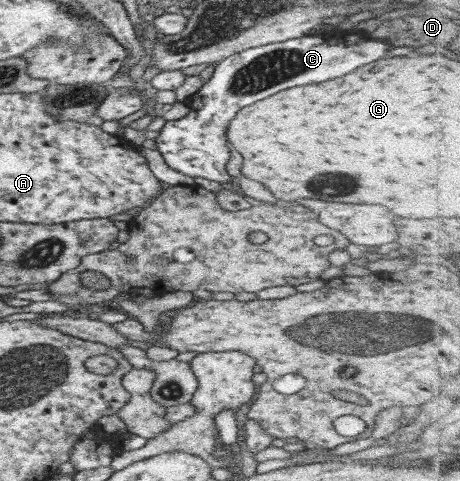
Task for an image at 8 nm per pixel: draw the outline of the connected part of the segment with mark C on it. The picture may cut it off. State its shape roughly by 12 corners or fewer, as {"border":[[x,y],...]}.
{"border":[[348,31],[231,54],[153,138],[169,168],[233,185],[237,110],[339,78],[389,43]]}

